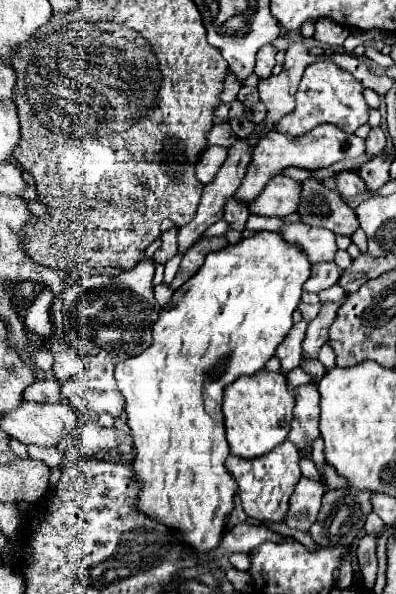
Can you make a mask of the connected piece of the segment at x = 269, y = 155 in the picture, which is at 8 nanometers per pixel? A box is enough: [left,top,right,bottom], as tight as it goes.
[236,124,364,202]

